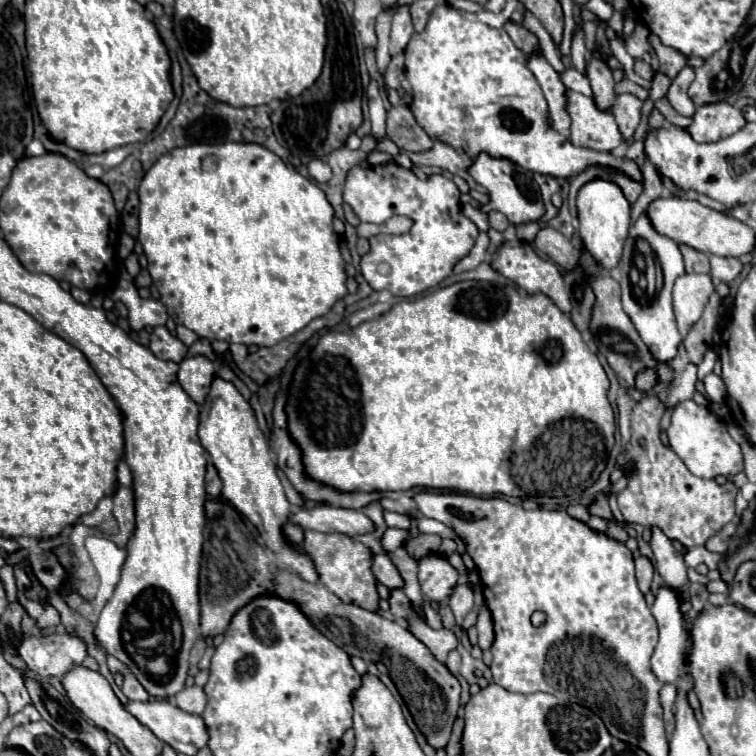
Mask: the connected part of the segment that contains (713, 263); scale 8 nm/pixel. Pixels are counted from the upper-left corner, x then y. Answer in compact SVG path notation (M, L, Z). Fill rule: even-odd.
M710 255L710 275L718 281L724 281L724 283L732 283L738 273L742 271L742 263L734 257L716 257L716 255Z

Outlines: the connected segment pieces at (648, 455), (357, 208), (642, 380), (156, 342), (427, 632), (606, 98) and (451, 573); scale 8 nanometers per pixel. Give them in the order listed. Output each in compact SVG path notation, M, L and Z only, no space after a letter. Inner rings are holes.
M648 393L642 401L634 405L630 431L632 441L626 451L620 453L618 463L634 461L636 473L628 481L628 487L618 493L618 509L622 511L624 519L630 523L640 523L644 527L658 525L666 537L672 541L680 541L684 547L698 547L706 545L706 541L716 535L726 523L736 517L735 497L738 488L734 483L716 483L714 479L700 479L684 467L684 463L676 457L676 453L662 445L660 441L660 419L666 407L662 401ZM640 439L644 439L644 447L640 449Z
M394 163L366 169L356 167L348 173L344 201L360 221L382 225L394 215L404 215L414 221L412 229L404 235L378 235L370 239L370 251L362 257L360 271L374 291L388 289L394 295L410 297L436 287L452 273L454 263L468 255L478 237L476 225L460 213L458 197L460 191L448 177L432 175L428 181L420 181L412 171ZM382 263L390 267L390 273L380 273Z
M642 371L642 373L638 373L638 377L636 377L634 389L638 389L640 393L646 393L646 391L650 391L654 385L656 385L656 373L654 373L654 371Z
M154 329L150 335L150 349L166 361L182 361L186 355L186 345L178 339L174 339L166 329Z
M410 617L408 629L432 651L432 655L440 663L444 663L446 657L448 657L448 653L452 649L456 649L456 645L458 645L458 639L456 639L456 635L452 631L448 631L448 629L438 629L436 631L436 629L428 627L428 623L420 621L418 617Z
M590 55L588 59L588 67L586 67L586 75L590 79L590 87L594 91L594 101L600 109L610 109L614 103L614 79L612 79L612 71L608 69L606 63L594 63L594 55Z
M426 555L418 561L418 581L428 601L442 603L454 593L458 573L442 555Z

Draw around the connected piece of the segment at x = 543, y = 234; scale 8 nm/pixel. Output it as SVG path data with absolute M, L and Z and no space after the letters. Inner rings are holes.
M550 227L538 231L536 239L532 241L532 247L542 251L554 263L558 263L566 269L572 269L578 261L578 255L580 255L580 251L576 247L572 247L572 241L568 237L564 237L560 231L550 229Z

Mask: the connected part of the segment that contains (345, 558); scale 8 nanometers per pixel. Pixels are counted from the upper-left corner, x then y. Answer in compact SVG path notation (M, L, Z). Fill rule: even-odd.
M306 531L304 533L304 551L314 563L314 569L318 573L318 583L328 587L336 597L340 597L344 603L358 605L368 611L378 609L378 593L376 593L376 579L370 571L370 549L358 543L356 539L342 535L342 533L318 533L318 531Z

